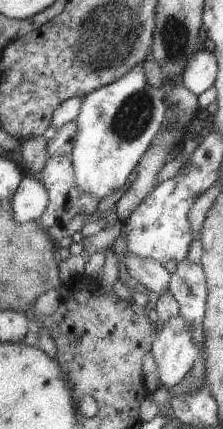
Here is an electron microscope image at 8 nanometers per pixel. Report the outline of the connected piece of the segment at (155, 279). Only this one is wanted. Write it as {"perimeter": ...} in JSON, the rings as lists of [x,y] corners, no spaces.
{"perimeter":[[[126,253],[123,256],[123,264],[127,268],[127,274],[133,280],[136,280],[157,296],[161,296],[167,290],[170,273],[161,263]]]}

